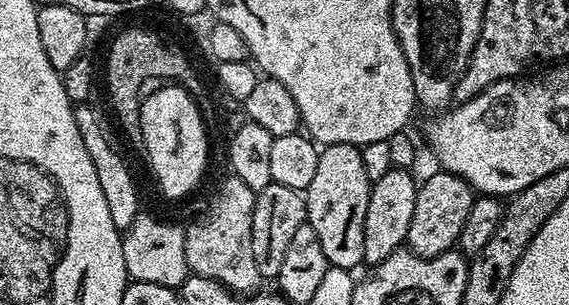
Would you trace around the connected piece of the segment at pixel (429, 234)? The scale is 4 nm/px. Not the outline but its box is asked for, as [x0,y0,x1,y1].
[405,173,475,258]

